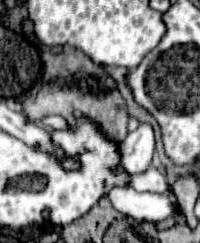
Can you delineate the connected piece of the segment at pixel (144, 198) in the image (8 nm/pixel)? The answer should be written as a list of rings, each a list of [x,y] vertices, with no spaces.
[[[125,186],[125,188],[113,188],[109,192],[109,200],[115,206],[115,210],[145,222],[161,222],[177,210],[177,200],[173,192],[151,194],[151,192],[135,192],[131,186]]]

